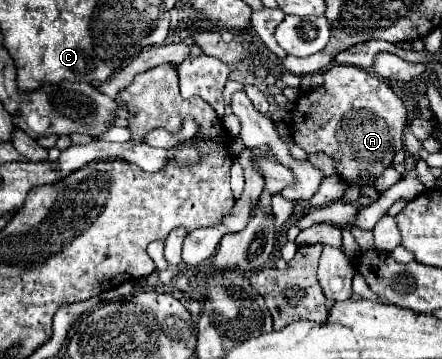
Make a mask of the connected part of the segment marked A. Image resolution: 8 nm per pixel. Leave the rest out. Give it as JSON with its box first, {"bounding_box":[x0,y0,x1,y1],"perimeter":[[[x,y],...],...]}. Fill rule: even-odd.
{"bounding_box":[291,65,407,185],"perimeter":[[[333,65],[323,73],[325,81],[317,89],[307,95],[301,95],[293,107],[291,117],[291,137],[293,141],[307,153],[323,151],[335,161],[335,169],[339,177],[343,177],[349,185],[357,185],[359,175],[375,175],[379,177],[391,163],[397,151],[401,151],[401,131],[407,123],[407,109],[403,101],[393,93],[393,89],[381,81],[377,75],[369,75],[367,71],[351,65]]]}

